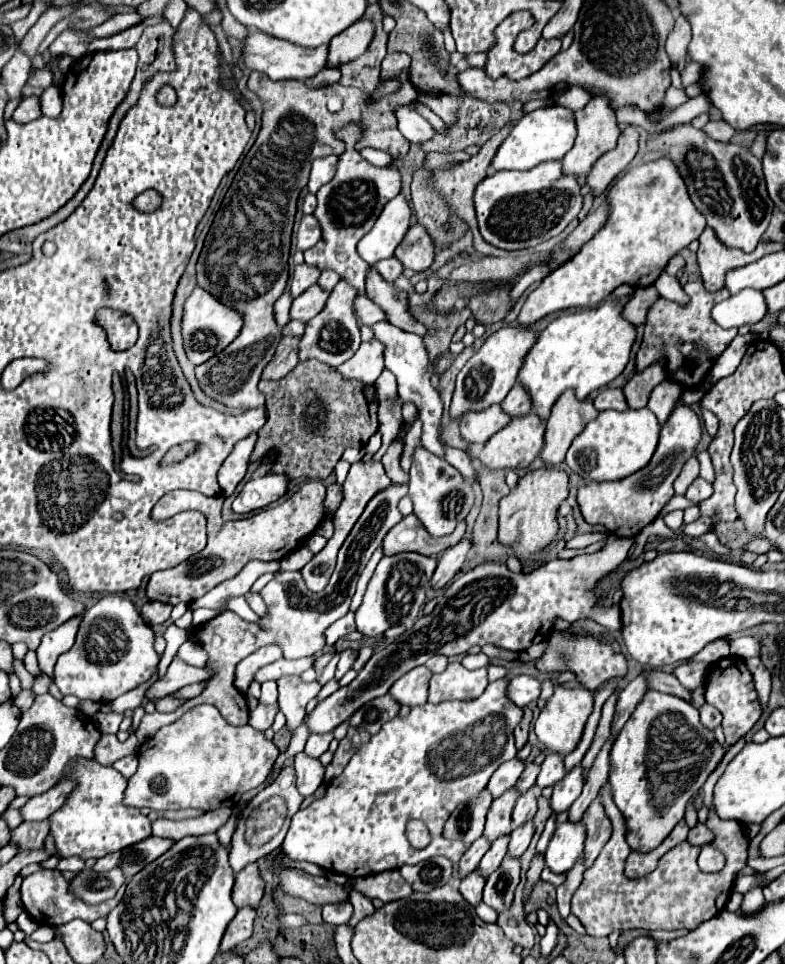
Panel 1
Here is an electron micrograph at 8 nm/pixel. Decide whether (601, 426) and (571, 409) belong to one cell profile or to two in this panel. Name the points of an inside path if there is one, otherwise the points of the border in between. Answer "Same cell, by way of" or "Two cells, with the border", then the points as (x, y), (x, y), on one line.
Two cells, with the border (565, 461), (566, 453), (572, 441), (586, 428), (590, 421), (598, 417), (599, 412)

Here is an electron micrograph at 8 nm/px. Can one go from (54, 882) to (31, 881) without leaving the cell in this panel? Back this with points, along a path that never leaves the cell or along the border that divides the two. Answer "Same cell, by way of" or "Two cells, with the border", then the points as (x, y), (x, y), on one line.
Same cell, by way of (43, 882)

